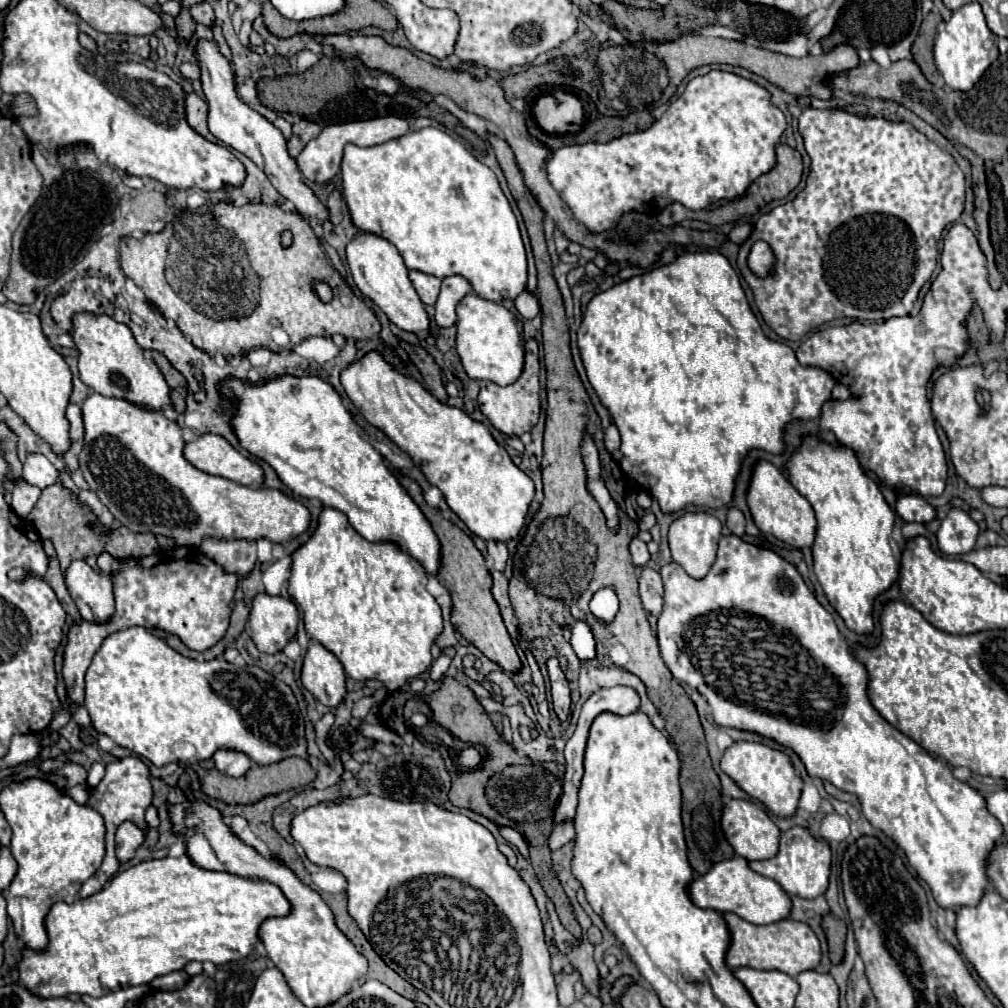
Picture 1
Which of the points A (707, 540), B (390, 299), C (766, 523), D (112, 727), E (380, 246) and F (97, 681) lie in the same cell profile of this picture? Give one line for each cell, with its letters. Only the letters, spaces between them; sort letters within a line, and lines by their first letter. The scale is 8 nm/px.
A
B E
C
D F

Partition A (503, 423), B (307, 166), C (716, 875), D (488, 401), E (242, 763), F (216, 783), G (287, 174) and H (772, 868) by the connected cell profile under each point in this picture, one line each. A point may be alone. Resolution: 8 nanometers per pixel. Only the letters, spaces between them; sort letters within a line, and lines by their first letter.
A D
B
C
E
F
G
H

